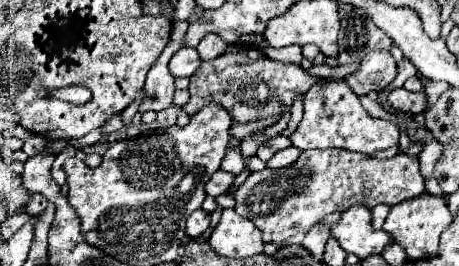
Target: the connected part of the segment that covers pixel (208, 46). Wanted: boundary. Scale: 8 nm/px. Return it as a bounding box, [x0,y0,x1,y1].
[197,38,227,60]

